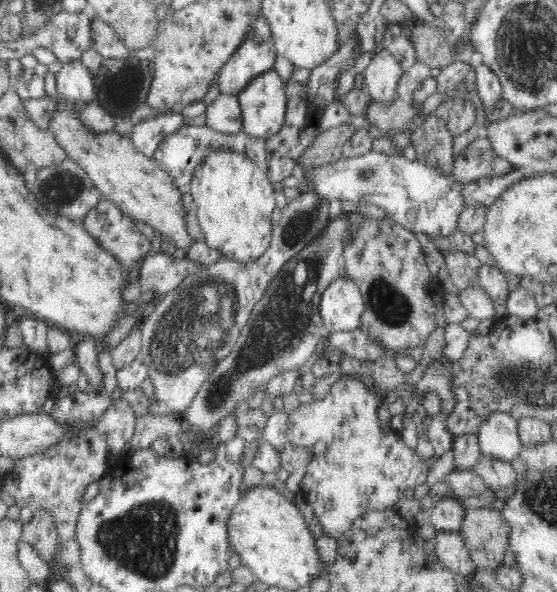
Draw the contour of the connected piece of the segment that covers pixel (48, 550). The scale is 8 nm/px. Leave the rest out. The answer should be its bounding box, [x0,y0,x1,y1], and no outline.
[21,508,59,563]

